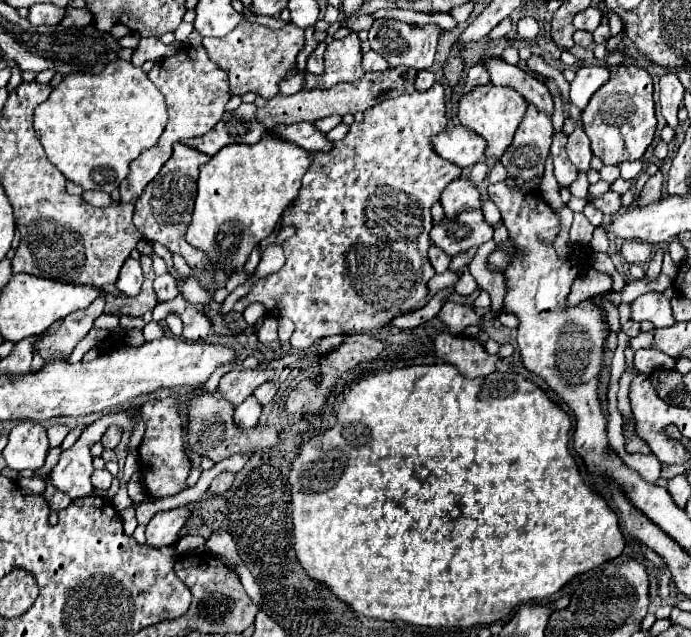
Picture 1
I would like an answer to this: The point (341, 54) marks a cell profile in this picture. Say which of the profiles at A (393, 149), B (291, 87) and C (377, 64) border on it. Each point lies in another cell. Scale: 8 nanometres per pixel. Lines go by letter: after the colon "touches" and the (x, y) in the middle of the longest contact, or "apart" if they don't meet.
A: apart
B: touches (304, 79)
C: touches (361, 63)

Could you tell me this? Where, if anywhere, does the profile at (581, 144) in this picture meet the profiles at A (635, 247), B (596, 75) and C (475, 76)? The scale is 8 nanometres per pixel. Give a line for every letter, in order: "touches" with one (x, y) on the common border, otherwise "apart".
A: apart
B: apart
C: apart

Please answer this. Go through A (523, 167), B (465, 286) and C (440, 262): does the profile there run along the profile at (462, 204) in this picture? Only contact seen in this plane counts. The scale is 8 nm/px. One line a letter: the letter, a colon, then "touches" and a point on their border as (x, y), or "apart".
A: apart
B: apart
C: apart

